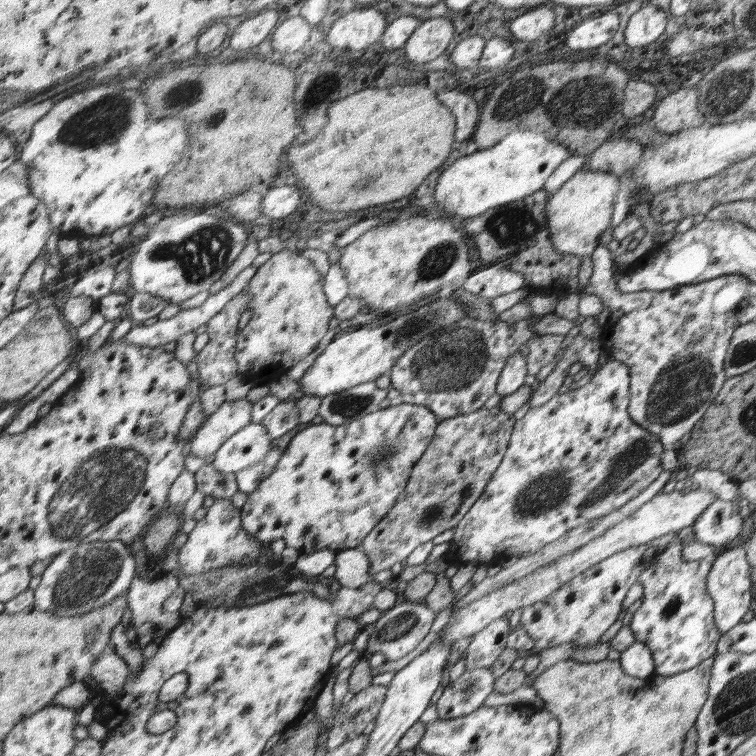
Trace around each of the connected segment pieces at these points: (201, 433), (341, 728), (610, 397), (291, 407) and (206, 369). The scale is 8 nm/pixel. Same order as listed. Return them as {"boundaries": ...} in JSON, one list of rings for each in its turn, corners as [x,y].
{"boundaries":[[[[246,398],[224,401],[188,441],[187,454],[212,457],[228,438],[252,422],[251,416],[252,402]]],[[[370,685],[342,705],[333,721],[325,746],[327,752],[360,737],[364,729],[379,716],[387,697],[387,686]]],[[[611,358],[602,366],[583,387],[557,393],[548,402],[528,409],[525,416],[516,421],[503,464],[495,470],[480,501],[454,530],[451,542],[462,562],[501,564],[511,556],[532,556],[576,526],[608,516],[632,502],[663,474],[662,454],[666,445],[656,433],[632,421],[628,366]]],[[[296,399],[279,402],[260,423],[268,430],[268,437],[275,439],[284,436],[298,426],[300,409],[296,407]]],[[[242,292],[234,296],[207,322],[206,332],[209,340],[206,346],[197,353],[194,361],[198,365],[198,380],[201,382],[201,386],[204,386],[204,389],[225,385],[238,375],[236,374],[236,360],[234,360],[234,352],[236,352],[234,344],[236,344],[236,340],[239,340],[238,320],[252,300],[253,296],[249,292]]]]}

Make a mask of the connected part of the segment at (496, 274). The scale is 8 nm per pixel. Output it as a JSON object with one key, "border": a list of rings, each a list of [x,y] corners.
{"border":[[[482,266],[467,279],[465,292],[491,301],[496,297],[524,288],[522,274],[496,266]]]}

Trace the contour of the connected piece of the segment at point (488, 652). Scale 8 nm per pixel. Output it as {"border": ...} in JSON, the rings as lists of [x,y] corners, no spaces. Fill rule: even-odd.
{"border":[[[500,617],[476,633],[466,650],[467,670],[488,668],[504,652],[509,635],[510,625],[506,617]]]}

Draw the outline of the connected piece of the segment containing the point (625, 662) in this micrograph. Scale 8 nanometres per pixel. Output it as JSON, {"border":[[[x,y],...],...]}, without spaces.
{"border":[[[636,641],[620,653],[619,666],[629,675],[644,679],[654,676],[655,659],[652,658],[652,650],[643,642]]]}

